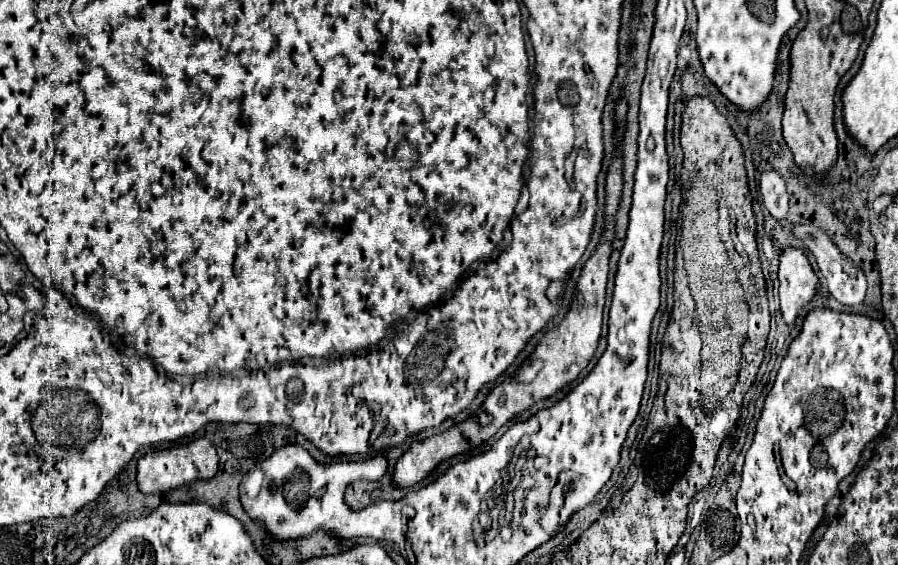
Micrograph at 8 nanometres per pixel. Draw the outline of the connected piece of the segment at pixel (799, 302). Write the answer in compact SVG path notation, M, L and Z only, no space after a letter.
M785 249L779 259L779 299L787 325L795 325L801 309L817 295L819 277L801 249Z

